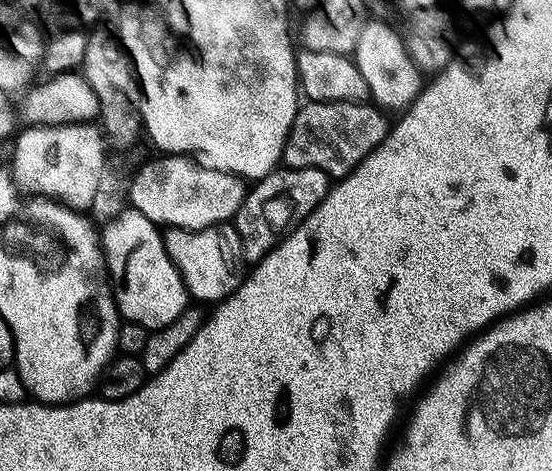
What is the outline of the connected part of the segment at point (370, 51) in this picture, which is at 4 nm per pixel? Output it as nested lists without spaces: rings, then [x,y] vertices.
[[[369,21],[362,26],[359,37],[355,41],[351,58],[364,90],[378,103],[382,112],[397,111],[404,113],[417,100],[417,94],[423,86],[423,75],[410,59],[404,46],[399,42],[399,35],[381,21]]]

